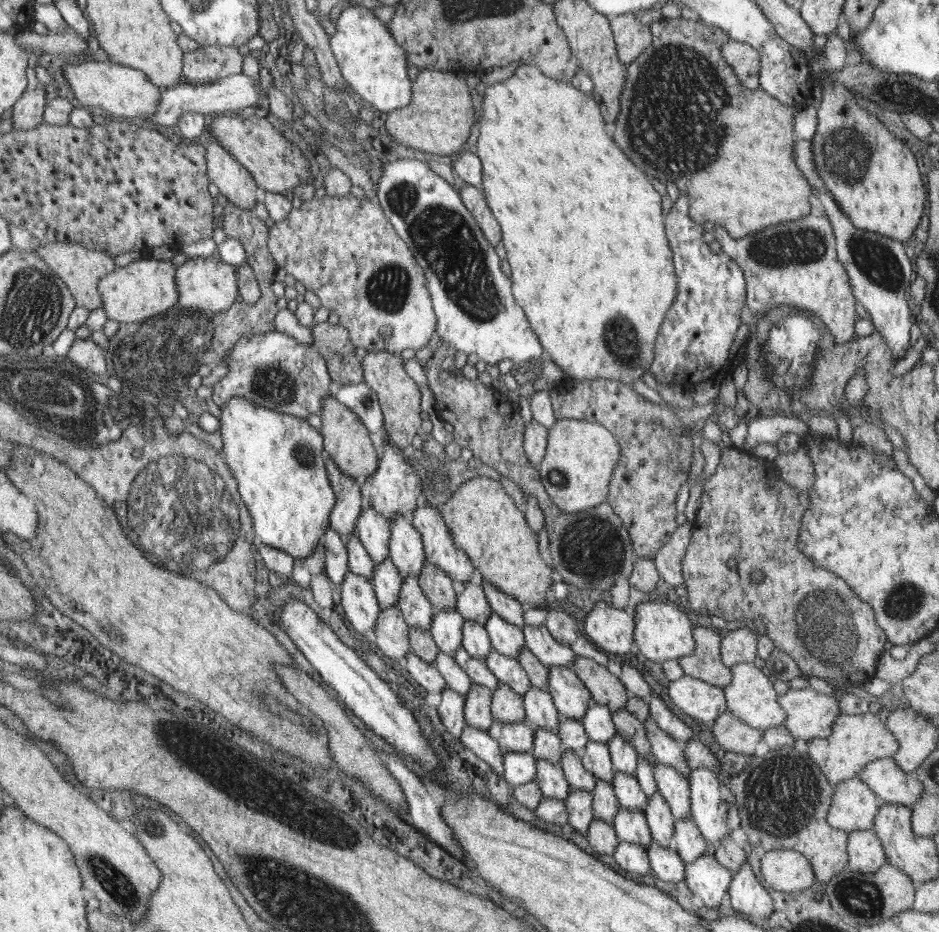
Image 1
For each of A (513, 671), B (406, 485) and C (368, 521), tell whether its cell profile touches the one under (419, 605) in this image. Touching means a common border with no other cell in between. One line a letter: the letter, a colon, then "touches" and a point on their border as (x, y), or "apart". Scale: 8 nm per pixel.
A: apart
B: apart
C: apart

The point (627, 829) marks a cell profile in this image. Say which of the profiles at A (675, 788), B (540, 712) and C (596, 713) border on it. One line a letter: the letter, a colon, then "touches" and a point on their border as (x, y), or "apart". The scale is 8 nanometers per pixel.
A: apart
B: apart
C: apart

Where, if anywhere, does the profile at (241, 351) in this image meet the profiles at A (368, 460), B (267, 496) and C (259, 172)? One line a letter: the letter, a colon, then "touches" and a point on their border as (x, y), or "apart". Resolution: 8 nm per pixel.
A: touches (322, 403)
B: touches (263, 406)
C: apart

